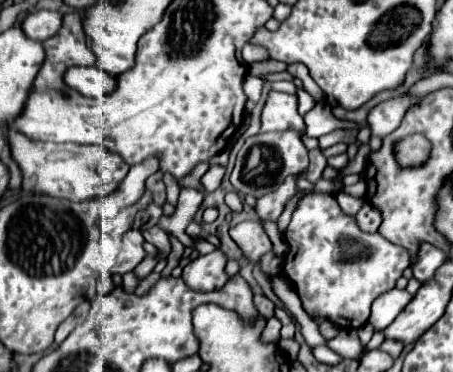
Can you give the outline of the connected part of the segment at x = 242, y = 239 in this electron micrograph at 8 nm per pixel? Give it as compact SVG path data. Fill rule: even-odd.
M242 221L230 229L230 237L244 251L250 261L258 261L260 255L272 249L272 243L260 221Z

